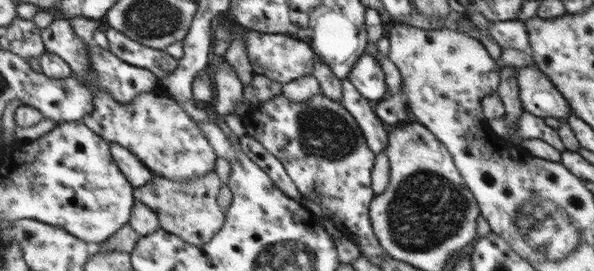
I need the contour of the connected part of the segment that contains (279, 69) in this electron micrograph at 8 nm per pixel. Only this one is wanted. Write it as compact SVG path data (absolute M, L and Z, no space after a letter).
M227 17L225 27L227 28L227 33L232 37L232 41L236 39L236 35L240 35L240 29L242 34L245 33L243 43L254 75L263 75L269 80L283 85L295 82L296 79L314 75L317 57L314 49L307 42L281 34L260 33L252 30L245 31L245 29L238 26L238 23L230 21Z

